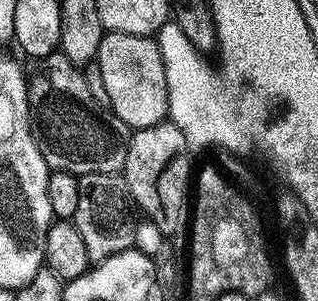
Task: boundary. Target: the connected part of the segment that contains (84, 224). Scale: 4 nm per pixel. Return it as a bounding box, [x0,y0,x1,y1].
[73,173,139,264]

